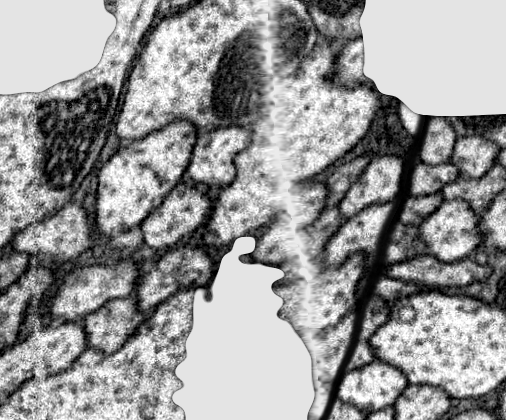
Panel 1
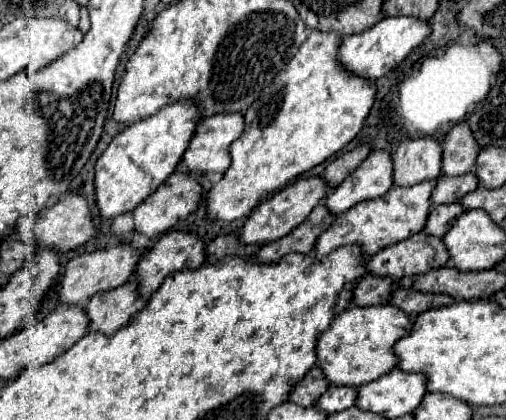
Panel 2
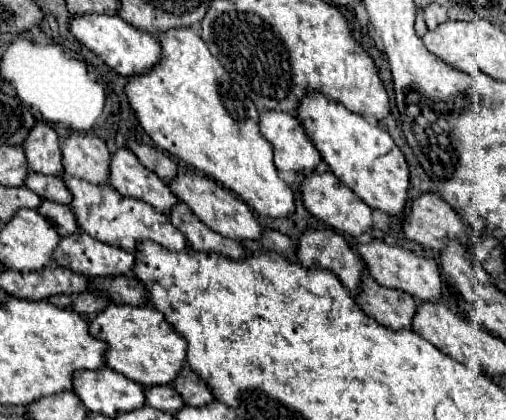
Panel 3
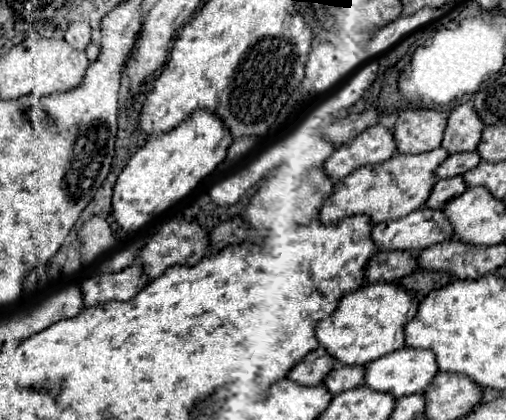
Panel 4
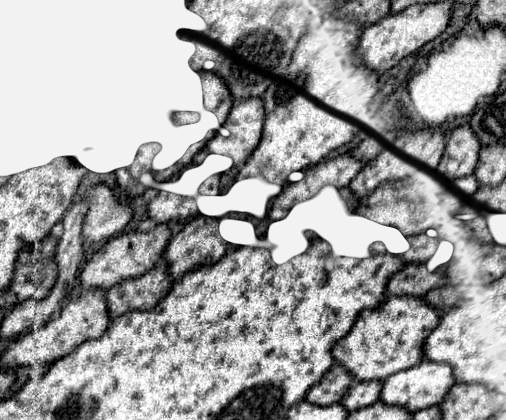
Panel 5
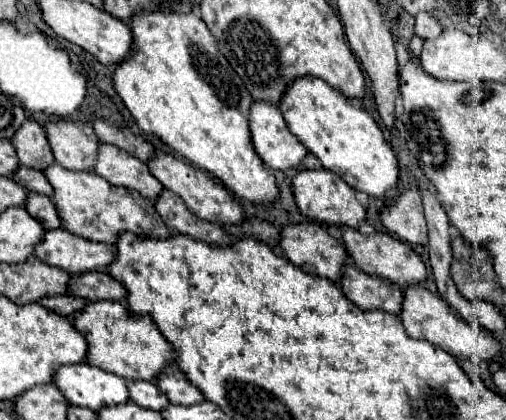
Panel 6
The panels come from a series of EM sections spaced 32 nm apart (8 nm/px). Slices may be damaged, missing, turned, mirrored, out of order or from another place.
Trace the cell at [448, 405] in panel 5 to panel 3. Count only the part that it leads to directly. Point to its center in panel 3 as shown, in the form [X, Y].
[64, 415]

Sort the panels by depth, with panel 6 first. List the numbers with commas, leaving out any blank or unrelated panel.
6, 5, 4, 3, 2, 1

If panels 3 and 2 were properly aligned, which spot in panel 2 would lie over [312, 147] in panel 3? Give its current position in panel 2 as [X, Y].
[193, 147]

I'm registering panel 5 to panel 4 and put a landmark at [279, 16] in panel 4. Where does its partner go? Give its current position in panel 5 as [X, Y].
[270, 8]

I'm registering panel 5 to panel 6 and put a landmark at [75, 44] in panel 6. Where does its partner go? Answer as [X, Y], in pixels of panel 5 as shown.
[421, 47]

